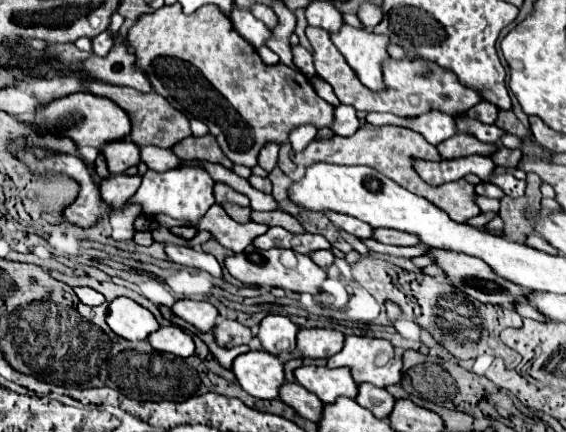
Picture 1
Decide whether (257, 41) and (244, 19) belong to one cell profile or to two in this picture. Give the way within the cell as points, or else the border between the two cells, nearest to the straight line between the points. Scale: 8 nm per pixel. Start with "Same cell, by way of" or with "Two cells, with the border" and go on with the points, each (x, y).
Same cell, by way of (248, 32)

